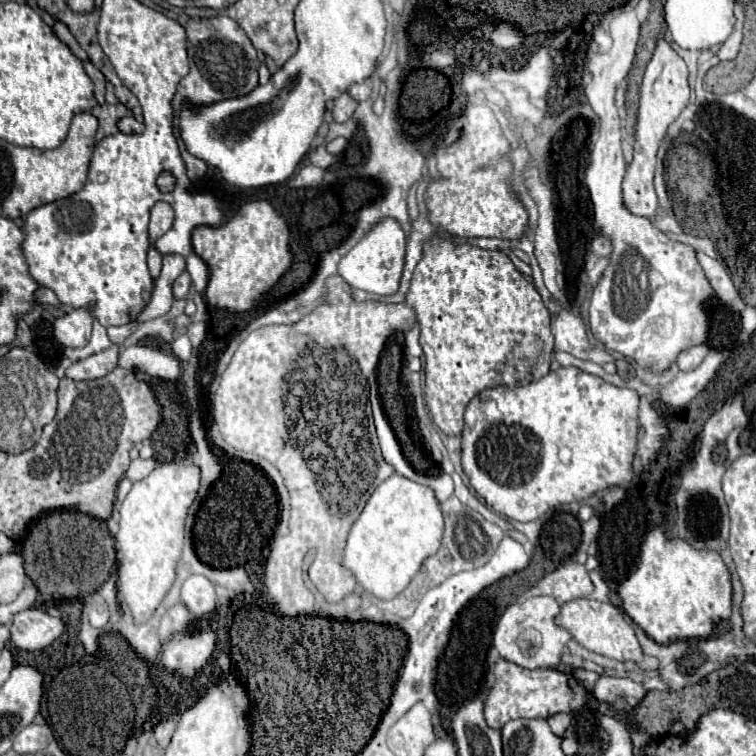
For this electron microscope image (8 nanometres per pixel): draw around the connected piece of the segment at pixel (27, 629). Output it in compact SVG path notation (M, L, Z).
M27 609L17 613L11 625L11 643L23 651L37 651L51 645L65 629L59 617L49 617L41 609Z

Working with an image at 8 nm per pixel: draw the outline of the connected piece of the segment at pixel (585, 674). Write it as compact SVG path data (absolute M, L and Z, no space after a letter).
M575 671L575 673L573 673L573 677L575 677L577 681L581 681L585 689L589 689L589 691L591 691L599 675L597 675L597 673L593 673L593 671Z

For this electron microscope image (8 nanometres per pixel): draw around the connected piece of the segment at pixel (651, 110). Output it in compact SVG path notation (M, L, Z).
M659 39L653 59L649 61L645 69L645 77L643 77L641 91L639 91L639 121L637 121L637 131L635 131L635 155L621 183L625 207L633 215L651 219L657 211L657 193L653 187L657 149L659 149L661 139L665 137L667 127L681 115L687 103L689 103L687 65L671 47L671 43L667 43L665 39Z

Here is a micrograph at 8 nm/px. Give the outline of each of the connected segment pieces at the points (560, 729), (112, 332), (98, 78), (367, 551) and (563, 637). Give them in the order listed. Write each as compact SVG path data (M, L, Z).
M559 713L559 715L553 715L553 717L547 719L551 731L553 731L557 737L561 737L561 739L565 737L565 731L567 731L567 727L573 725L573 721L575 721L575 717L569 715L569 713Z
M127 323L121 327L107 327L107 335L115 345L123 345L123 341L129 337L129 333L137 327L137 323Z
M83 61L83 67L85 67L85 73L93 79L93 93L95 93L95 99L99 103L105 103L105 77L101 71L97 71L89 61Z
M391 475L387 481L383 481L373 491L373 495L369 497L359 519L353 523L349 537L347 537L341 565L347 571L351 571L355 581L365 591L369 591L371 595L375 595L379 599L389 601L389 599L397 597L411 583L411 579L419 573L421 563L427 557L437 553L437 549L441 545L441 537L443 537L443 515L441 515L437 499L435 499L435 493L429 487L413 483L401 475Z
M539 595L527 599L523 605L509 605L499 619L493 635L493 645L497 653L525 669L555 669L561 663L561 653L571 635L555 625L555 615L559 613L559 603L553 597Z

